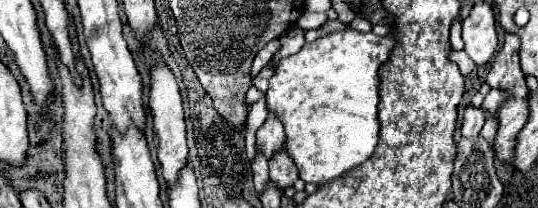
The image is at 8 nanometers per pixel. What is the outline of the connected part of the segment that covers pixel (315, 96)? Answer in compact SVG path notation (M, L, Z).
M344 28L340 32L334 32L334 34L328 34L324 38L318 38L314 42L306 42L302 46L300 52L292 54L292 56L286 56L278 62L276 66L276 72L274 76L270 78L270 86L268 86L268 92L266 92L266 108L268 112L276 114L276 118L284 124L286 128L286 152L292 154L292 160L300 172L300 178L308 184L316 184L316 186L322 186L326 184L328 180L332 178L338 178L342 176L344 172L352 170L354 166L362 164L364 160L368 160L378 144L378 132L380 132L380 120L378 120L378 102L380 102L380 96L378 96L378 86L380 86L380 76L378 76L378 68L380 64L384 64L388 60L388 54L394 46L394 38L392 36L376 36L372 32L358 32L358 30L352 30L352 28Z

